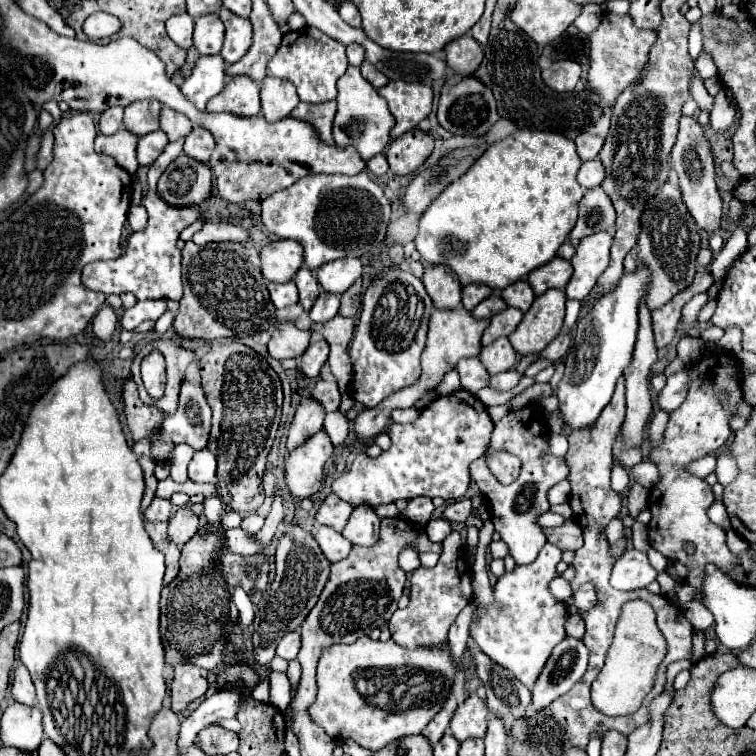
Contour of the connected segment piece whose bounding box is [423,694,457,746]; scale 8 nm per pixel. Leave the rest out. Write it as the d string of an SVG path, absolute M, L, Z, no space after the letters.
M449 694L449 698L447 698L443 710L441 710L441 712L439 712L439 714L437 714L437 716L435 716L427 726L425 726L423 736L429 740L431 746L435 746L435 744L441 740L441 736L447 732L455 708L457 708L457 700L455 700L453 694Z

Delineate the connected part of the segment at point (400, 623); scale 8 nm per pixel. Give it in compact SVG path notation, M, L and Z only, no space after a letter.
M457 530L443 540L443 552L433 568L417 568L411 576L411 600L405 610L397 610L389 620L389 632L395 642L407 648L439 646L447 640L447 630L457 614L473 600L471 566L463 554L463 542Z

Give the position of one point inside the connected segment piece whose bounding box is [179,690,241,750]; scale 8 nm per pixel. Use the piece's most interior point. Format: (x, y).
(222, 705)

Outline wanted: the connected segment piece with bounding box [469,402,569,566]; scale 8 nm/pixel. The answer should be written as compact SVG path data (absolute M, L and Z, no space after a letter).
M531 402L519 410L503 416L495 424L495 430L491 436L491 450L507 450L521 458L523 466L521 466L519 478L513 484L503 486L489 472L485 458L475 460L469 466L471 478L479 486L481 494L487 496L487 500L489 500L491 522L495 524L495 530L501 534L501 540L509 546L509 554L515 558L515 562L519 566L533 562L537 558L539 550L543 548L543 544L547 542L543 530L535 524L535 520L537 520L537 516L541 516L543 512L549 510L549 502L547 502L549 488L553 488L557 482L561 482L569 476L569 466L567 466L565 458L547 454L547 440L549 440L549 428L545 422L545 414L539 408L539 404Z

